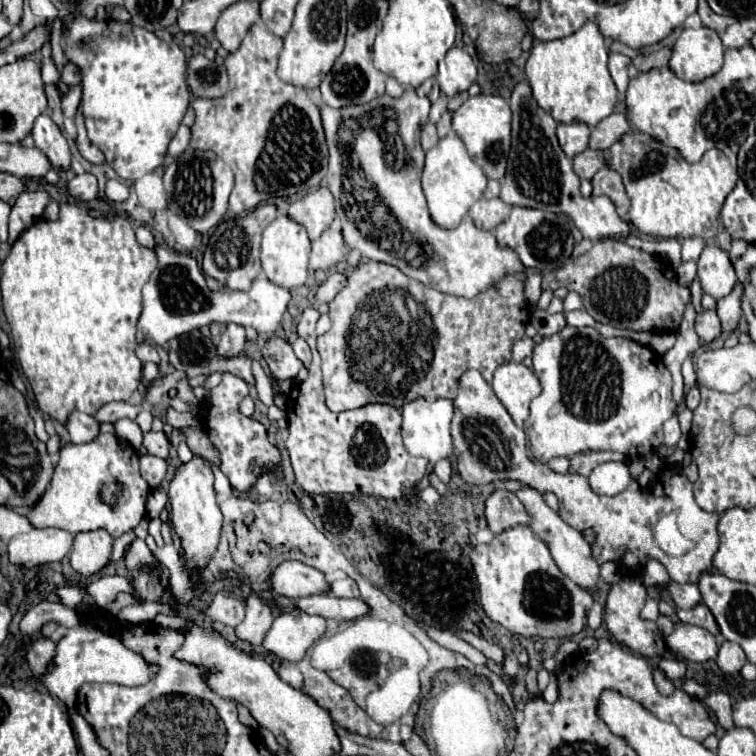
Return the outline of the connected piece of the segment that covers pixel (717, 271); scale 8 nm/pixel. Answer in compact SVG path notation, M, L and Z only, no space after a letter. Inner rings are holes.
M708 244L698 258L698 280L702 290L712 298L728 296L736 286L736 272L728 252Z

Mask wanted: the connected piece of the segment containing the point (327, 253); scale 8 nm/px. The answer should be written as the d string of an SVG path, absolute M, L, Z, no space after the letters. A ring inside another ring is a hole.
M326 228L318 240L312 242L312 254L310 254L310 268L332 268L340 260L346 258L346 246L342 240L342 234L338 230Z

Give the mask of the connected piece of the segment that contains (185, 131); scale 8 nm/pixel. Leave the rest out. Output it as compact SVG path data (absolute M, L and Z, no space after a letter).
M180 124L176 136L172 138L172 142L170 142L170 146L168 146L168 154L170 154L170 156L182 154L182 152L188 148L188 144L190 144L190 136L192 136L192 134L190 134L190 128L184 126L184 124Z

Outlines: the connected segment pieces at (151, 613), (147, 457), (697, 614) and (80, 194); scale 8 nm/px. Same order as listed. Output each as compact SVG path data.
M144 602L140 605L130 605L118 613L118 618L133 625L152 622L158 614L176 614L170 604L158 604L158 602Z
M142 454L140 456L140 472L144 476L144 480L148 480L148 484L152 488L156 488L166 474L166 460L152 456L152 454Z
M698 604L698 606L690 608L690 610L676 610L676 614L678 614L678 618L682 622L688 622L688 624L694 624L694 626L700 626L700 628L706 628L714 636L720 634L718 632L718 624L716 624L712 612L704 604Z
M80 174L74 176L68 182L68 192L70 196L82 200L82 202L90 202L98 198L98 180L94 174Z

